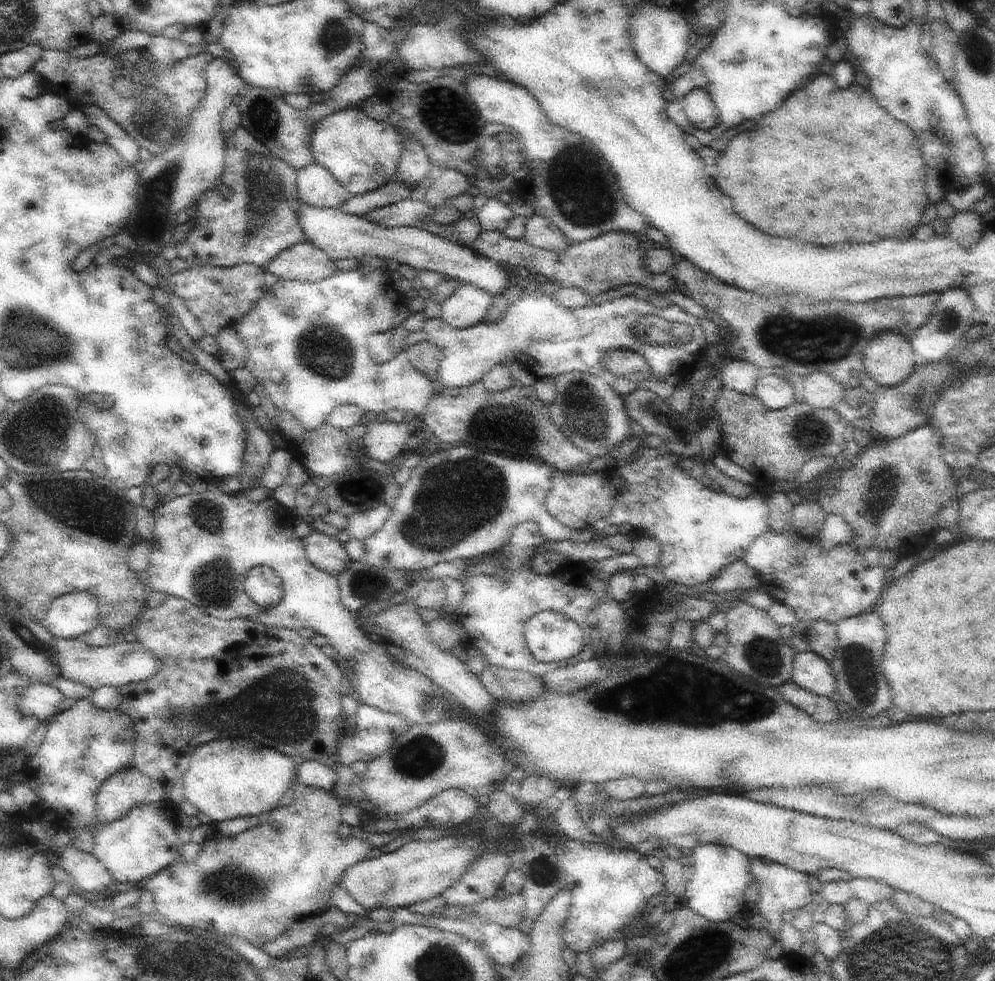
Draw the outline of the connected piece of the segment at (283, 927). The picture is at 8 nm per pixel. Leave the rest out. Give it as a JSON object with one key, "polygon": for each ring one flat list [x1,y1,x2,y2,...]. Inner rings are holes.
{"polygon":[[297,778,293,780,292,790,294,790,292,802,285,807,277,806,272,809,268,813,267,822,235,836,217,834,212,840,201,846,201,851,194,863,189,863,184,858,180,858,152,878,149,878,145,889,153,895,155,910,162,915,163,922,175,928,188,928,188,930,192,928,192,930,214,932,214,934,220,934,220,936,237,936,258,948,262,948,266,942,274,942,278,936,286,934,292,928,295,920,307,919,307,917,312,915,320,915,329,909,332,905,330,900,332,890,339,884,346,870,370,857,370,851,373,846,364,842,364,840,356,838,354,835,345,839,338,837,338,827,342,823,340,811,344,802,340,801,335,792,329,793,315,786,302,784]]}

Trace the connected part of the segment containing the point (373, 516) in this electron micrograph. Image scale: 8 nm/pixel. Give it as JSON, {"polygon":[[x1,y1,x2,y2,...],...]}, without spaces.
{"polygon":[[382,503,376,508,353,514,349,518,346,530,350,537,365,541,386,524,390,513,391,507]]}

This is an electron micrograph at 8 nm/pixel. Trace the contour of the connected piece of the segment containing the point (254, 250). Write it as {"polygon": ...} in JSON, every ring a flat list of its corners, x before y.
{"polygon":[[240,125,230,136,225,136,225,167,219,184,198,198,194,227,184,242,176,247,178,256,185,260,188,267,200,264,230,268,252,263,265,269,283,250,306,241,297,213,302,201,297,191,297,174,295,168,274,156,264,143]]}

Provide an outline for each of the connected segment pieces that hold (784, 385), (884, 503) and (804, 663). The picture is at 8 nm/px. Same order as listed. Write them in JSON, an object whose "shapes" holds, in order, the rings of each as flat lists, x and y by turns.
{"shapes":[[[764,370,758,379,754,395,770,410,785,409,799,397,798,390,786,376,766,374]],[[932,425,918,427,908,434,897,439,872,439,871,443,863,449,858,457,850,464,845,464,838,481,833,487,821,491,817,499,820,508,826,514,838,513,846,526,852,530,853,547,865,558,866,552,875,547,879,552,892,552,897,558,905,558,920,554,912,552,918,550,920,542,934,541,938,530,944,529,937,517,942,514,942,509,954,498,959,498,959,478,945,463,942,456,941,430]],[[812,651,796,655,792,680,800,688,819,695,829,697,837,692,837,680,830,663]]]}

